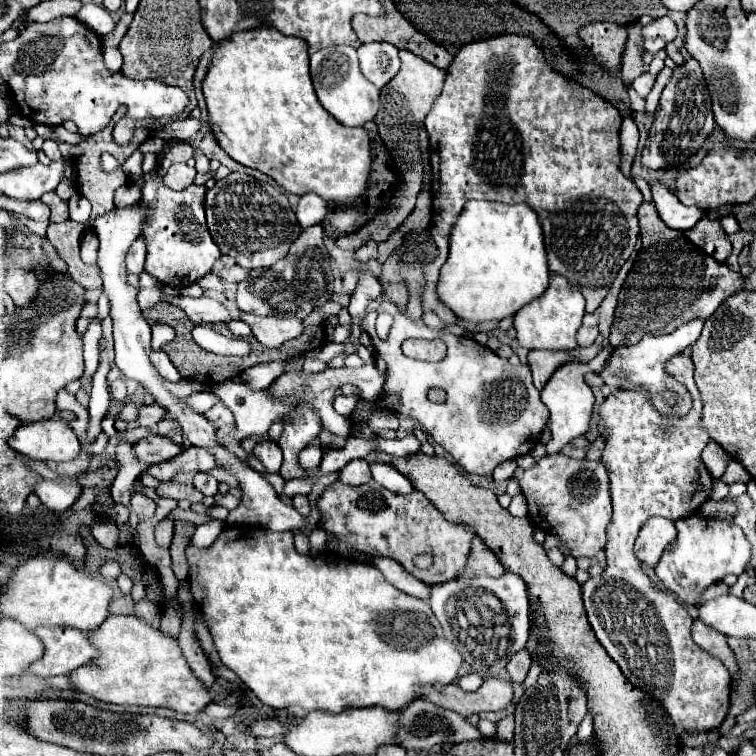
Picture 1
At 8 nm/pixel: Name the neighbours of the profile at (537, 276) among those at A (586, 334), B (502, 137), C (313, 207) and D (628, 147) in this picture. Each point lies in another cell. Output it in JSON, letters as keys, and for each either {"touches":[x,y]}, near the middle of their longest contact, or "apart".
{"A":"apart","B":{"touches":[451,232]},"C":"apart","D":"apart"}

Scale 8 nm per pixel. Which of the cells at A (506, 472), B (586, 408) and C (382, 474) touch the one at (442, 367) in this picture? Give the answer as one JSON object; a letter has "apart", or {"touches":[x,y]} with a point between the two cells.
{"A":{"touches":[502,464]},"B":{"touches":[545,406]},"C":"apart"}

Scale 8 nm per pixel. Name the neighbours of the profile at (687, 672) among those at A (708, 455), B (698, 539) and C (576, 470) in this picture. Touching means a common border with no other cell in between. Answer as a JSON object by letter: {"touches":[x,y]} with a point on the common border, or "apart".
{"A":{"touches":[703,462]},"B":{"touches":[672,593]},"C":{"touches":[611,502]}}

